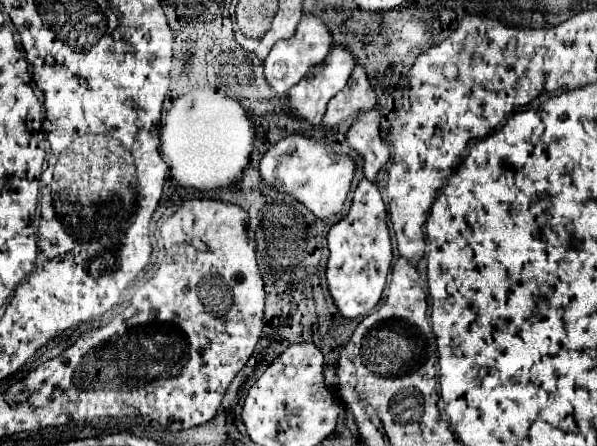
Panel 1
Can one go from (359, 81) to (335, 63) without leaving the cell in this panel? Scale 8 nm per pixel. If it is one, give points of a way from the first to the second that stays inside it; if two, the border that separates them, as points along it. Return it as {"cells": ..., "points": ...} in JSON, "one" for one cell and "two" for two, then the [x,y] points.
{"cells":"two","points":[[322,122],[329,100],[346,87],[352,71],[357,66]]}

